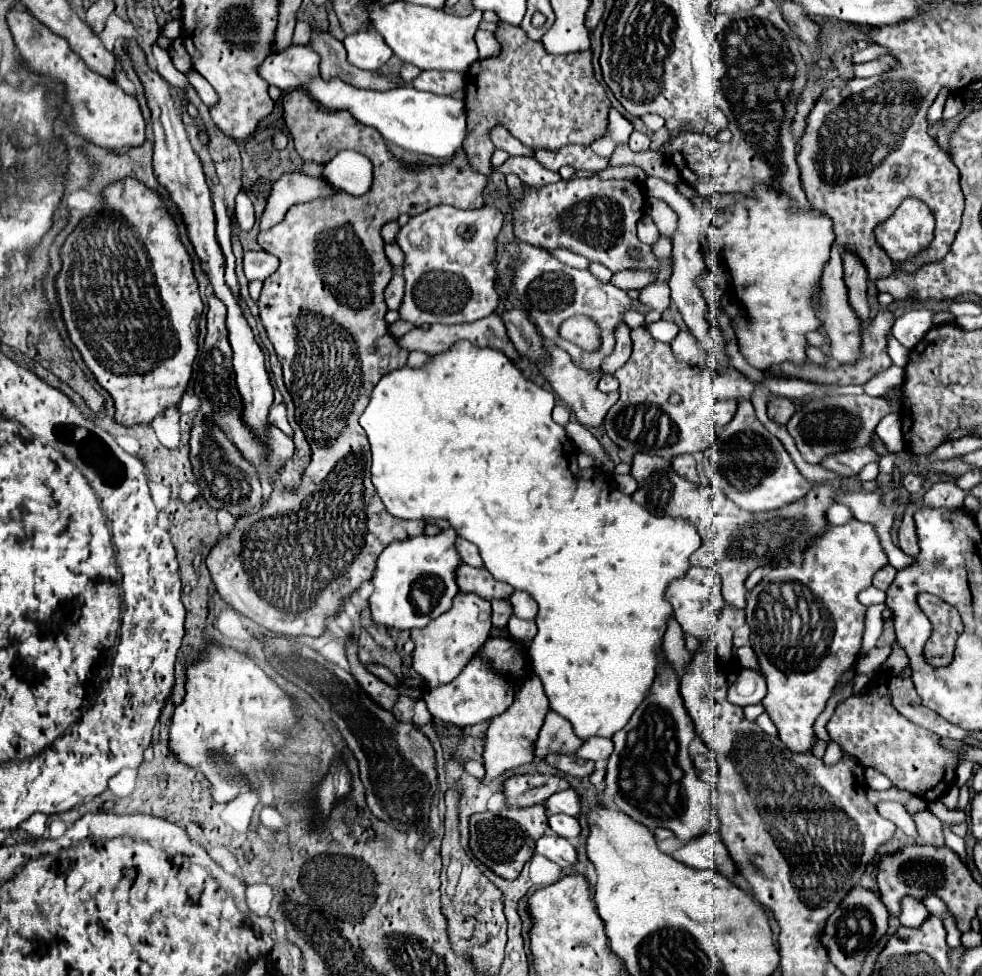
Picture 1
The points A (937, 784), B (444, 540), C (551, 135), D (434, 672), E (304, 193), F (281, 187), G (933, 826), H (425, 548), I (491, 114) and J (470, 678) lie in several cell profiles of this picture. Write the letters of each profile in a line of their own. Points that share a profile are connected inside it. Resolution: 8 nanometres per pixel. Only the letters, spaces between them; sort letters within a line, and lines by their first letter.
A
B H
C I
D
E F
G
J

